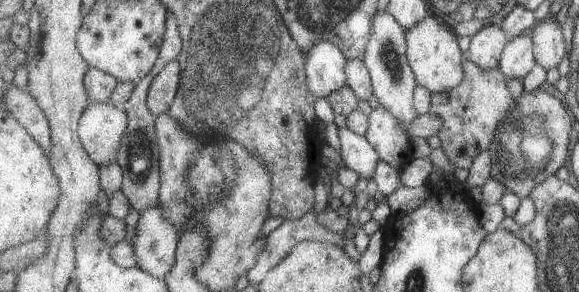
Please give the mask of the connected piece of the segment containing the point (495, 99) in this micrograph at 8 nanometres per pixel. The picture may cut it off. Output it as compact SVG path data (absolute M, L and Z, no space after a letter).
M468 59L464 63L465 76L461 84L445 92L431 93L429 111L443 119L438 133L441 148L455 167L470 169L474 160L483 151L493 148L501 121L510 113L517 101L508 89L508 78L502 70L487 70Z

